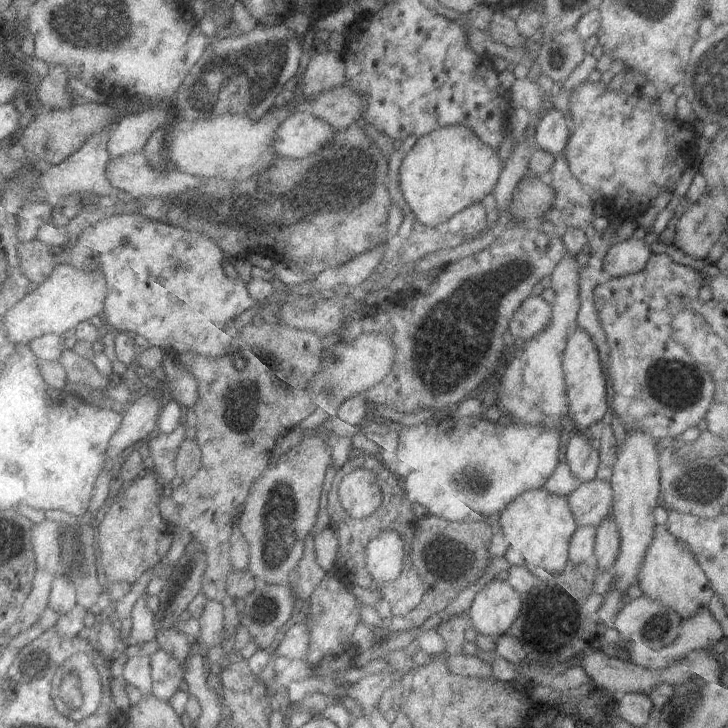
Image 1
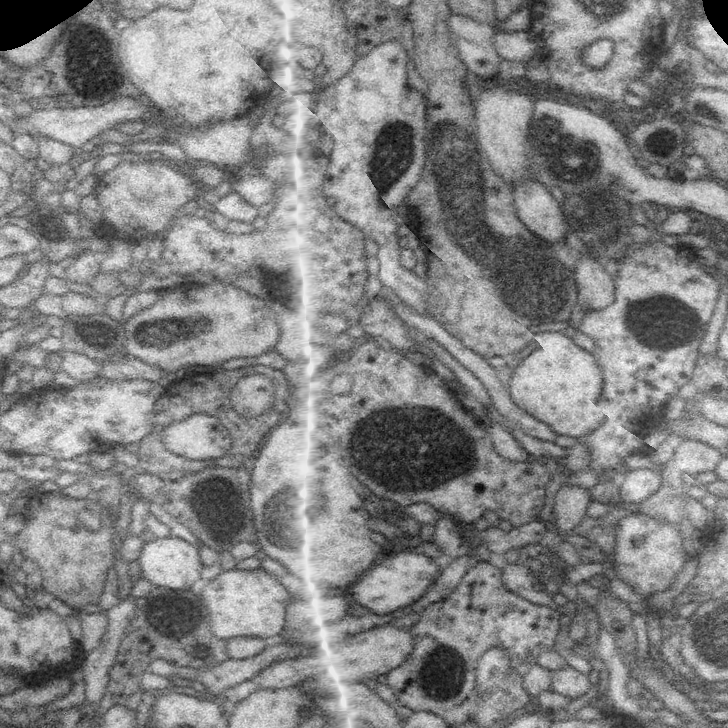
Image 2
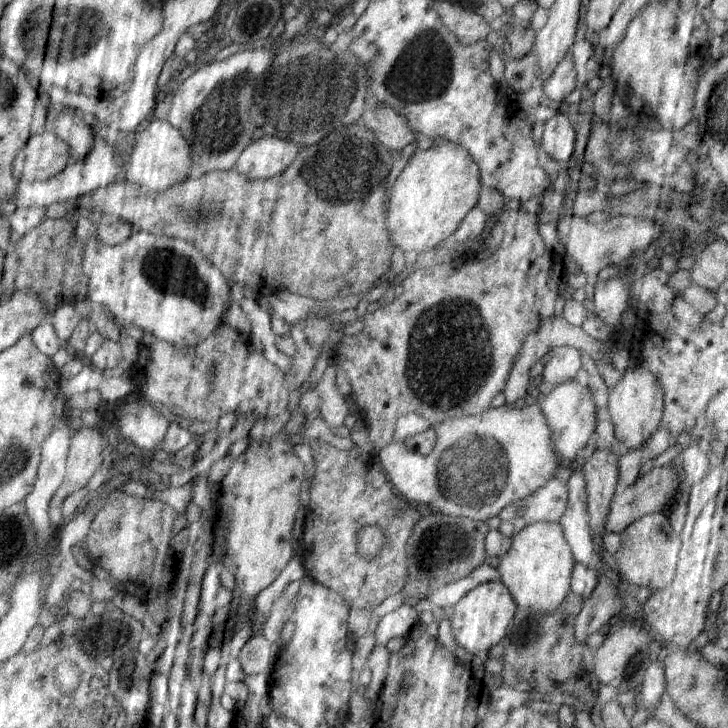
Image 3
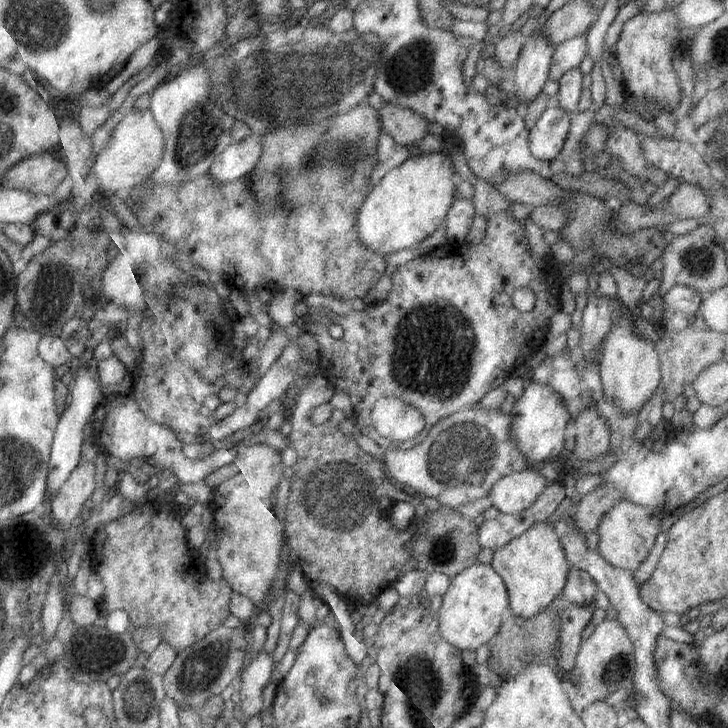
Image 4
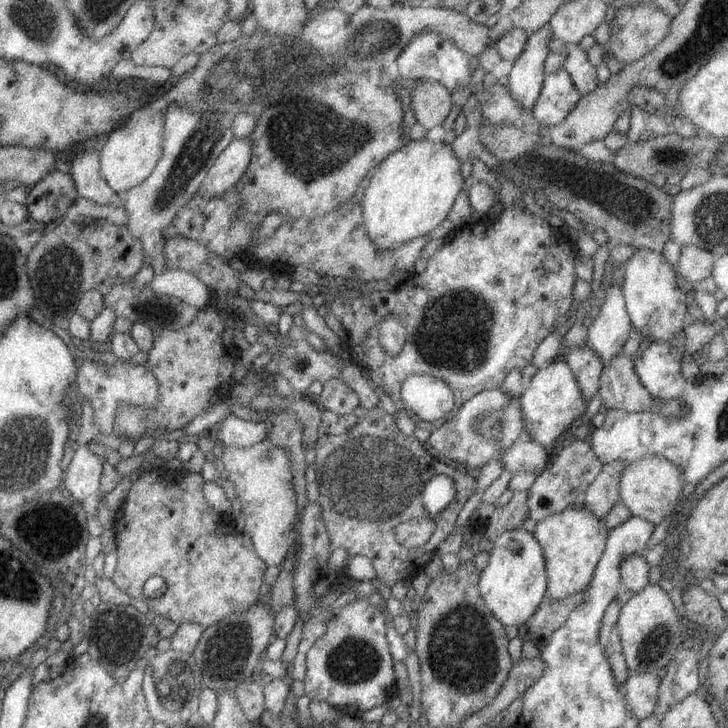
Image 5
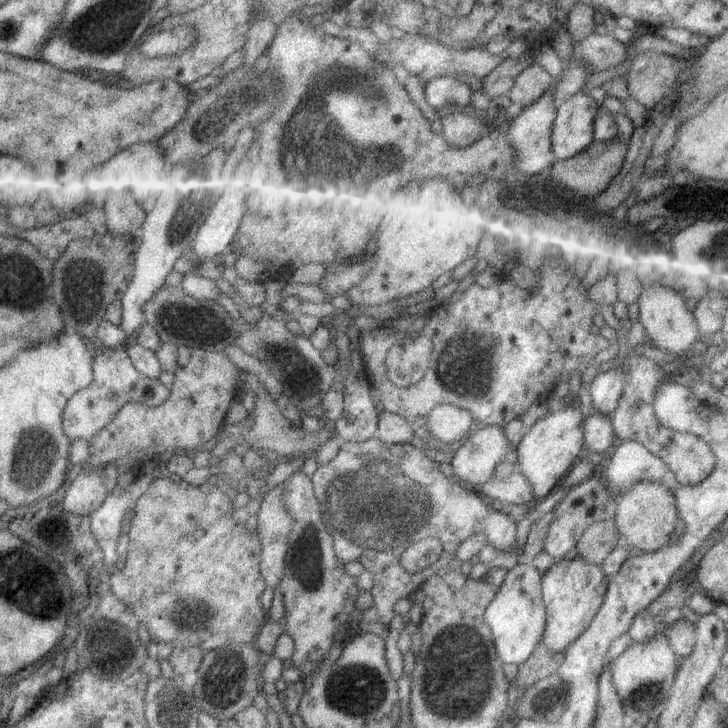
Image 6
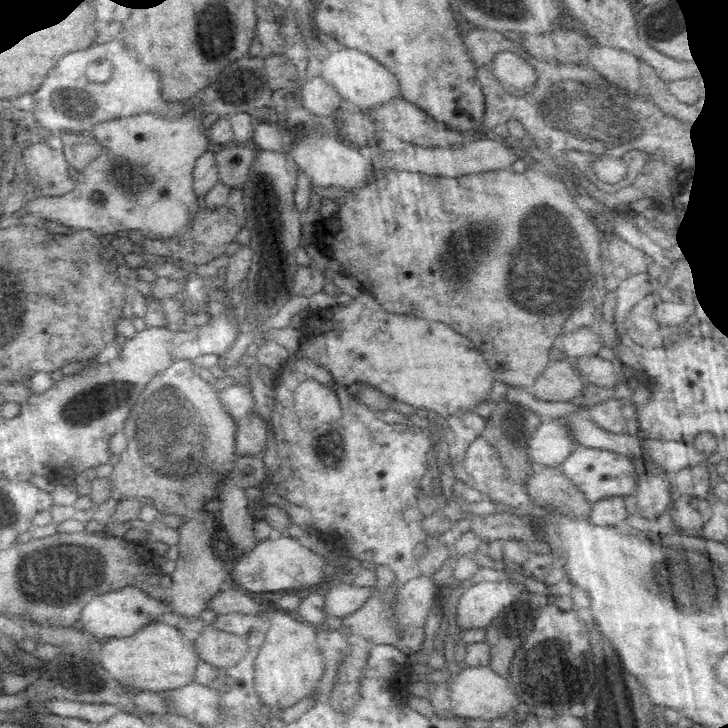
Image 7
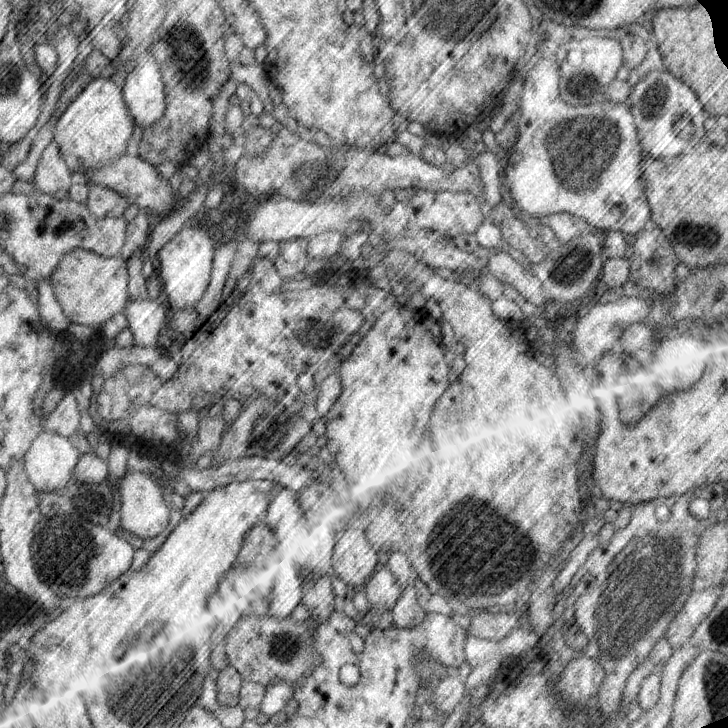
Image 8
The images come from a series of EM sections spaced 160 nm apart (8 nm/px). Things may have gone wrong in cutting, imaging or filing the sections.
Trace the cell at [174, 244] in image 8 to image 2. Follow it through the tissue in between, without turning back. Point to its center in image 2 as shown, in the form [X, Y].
[397, 580]

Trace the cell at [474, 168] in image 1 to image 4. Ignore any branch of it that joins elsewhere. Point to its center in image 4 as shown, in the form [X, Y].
[412, 200]

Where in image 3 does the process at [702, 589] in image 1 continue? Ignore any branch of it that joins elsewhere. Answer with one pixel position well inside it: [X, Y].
[649, 553]

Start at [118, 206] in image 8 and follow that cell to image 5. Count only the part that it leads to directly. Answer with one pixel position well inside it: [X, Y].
[602, 493]

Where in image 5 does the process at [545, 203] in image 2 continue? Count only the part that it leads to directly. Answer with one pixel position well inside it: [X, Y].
[227, 171]

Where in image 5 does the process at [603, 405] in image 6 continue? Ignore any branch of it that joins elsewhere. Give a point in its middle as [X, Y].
[605, 336]

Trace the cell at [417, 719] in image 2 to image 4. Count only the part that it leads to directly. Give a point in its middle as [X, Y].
[715, 384]

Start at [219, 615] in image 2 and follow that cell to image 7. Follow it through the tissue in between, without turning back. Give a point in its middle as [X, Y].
[157, 657]

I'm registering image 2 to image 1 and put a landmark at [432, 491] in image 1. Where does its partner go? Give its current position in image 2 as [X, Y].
[273, 467]

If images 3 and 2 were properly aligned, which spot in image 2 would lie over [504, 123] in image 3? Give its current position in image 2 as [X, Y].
[629, 414]

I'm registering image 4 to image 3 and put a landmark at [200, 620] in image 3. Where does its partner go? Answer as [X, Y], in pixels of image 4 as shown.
[207, 631]

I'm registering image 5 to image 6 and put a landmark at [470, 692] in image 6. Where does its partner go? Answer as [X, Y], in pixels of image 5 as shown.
[471, 663]

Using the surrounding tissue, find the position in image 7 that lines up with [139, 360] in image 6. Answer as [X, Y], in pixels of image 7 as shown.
[206, 162]

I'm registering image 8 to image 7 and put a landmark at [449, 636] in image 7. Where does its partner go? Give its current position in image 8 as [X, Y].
[101, 446]

